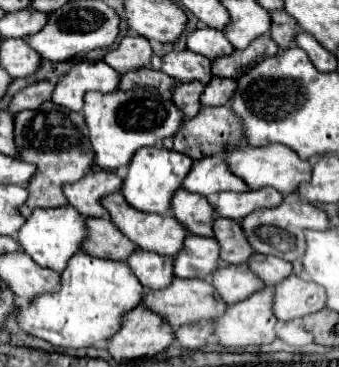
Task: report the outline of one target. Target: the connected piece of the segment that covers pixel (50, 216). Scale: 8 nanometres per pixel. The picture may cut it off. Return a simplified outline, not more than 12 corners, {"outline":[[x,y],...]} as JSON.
{"outline":[[71,206],[35,210],[17,234],[39,266],[63,272],[87,238]]}

